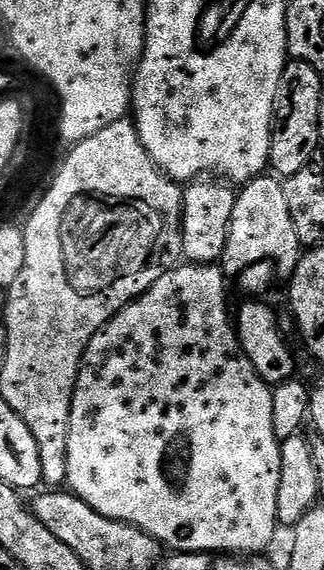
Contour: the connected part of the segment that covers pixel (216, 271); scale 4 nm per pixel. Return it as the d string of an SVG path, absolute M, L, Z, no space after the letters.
M184 263L184 268L180 266L172 267L163 277L154 284L148 292L136 298L131 304L126 304L114 318L109 321L96 336L91 339L89 346L83 355L83 365L79 368L79 377L75 383L75 393L71 403L71 413L69 414L69 470L67 471L66 487L75 495L79 496L97 514L101 514L110 520L120 520L126 524L131 524L134 528L139 528L145 534L149 534L153 539L158 540L164 549L180 552L206 552L208 554L263 554L268 551L275 529L279 524L277 514L277 490L281 490L281 441L273 428L273 391L272 385L266 384L253 370L253 362L249 360L241 342L239 334L235 331L233 323L233 312L227 309L227 284L228 277L223 275L222 267L215 264L193 264Z

